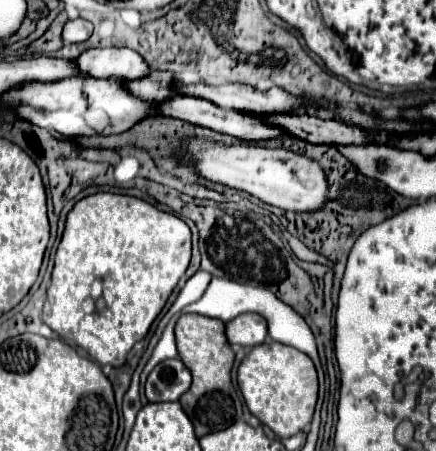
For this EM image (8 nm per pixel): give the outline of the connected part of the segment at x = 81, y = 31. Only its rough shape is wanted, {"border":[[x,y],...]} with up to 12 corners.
{"border":[[70,19],[64,25],[64,43],[84,43],[92,35],[92,23]]}

